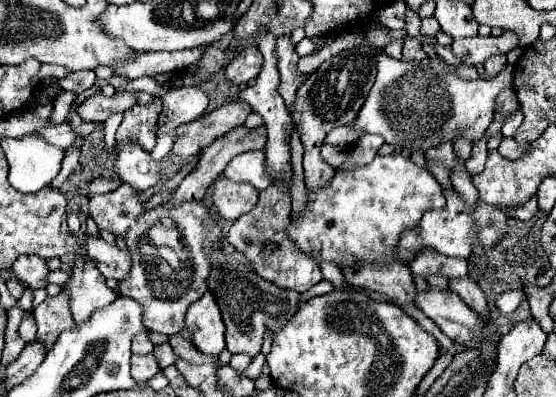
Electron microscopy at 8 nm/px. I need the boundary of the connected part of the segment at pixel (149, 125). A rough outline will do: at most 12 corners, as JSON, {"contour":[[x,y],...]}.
{"contour":[[160,98],[126,110],[116,140],[150,152],[154,126],[162,112]]}

